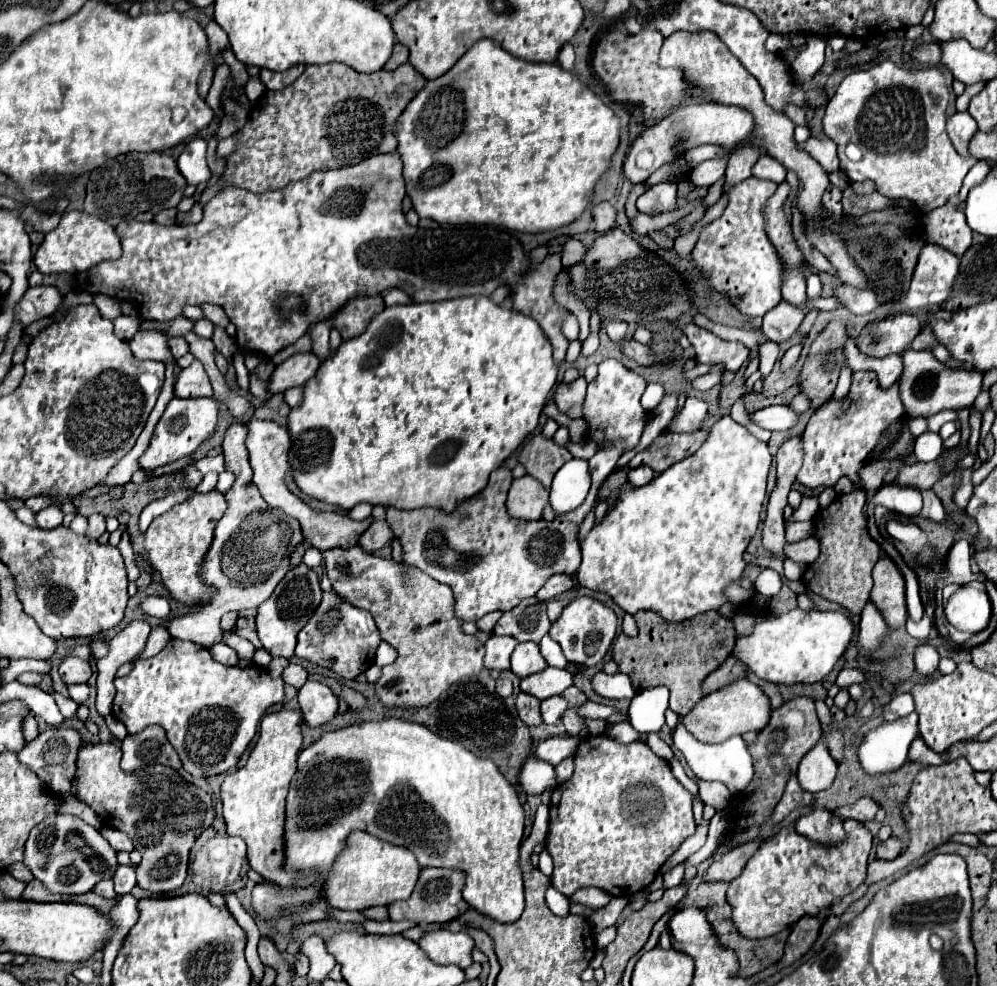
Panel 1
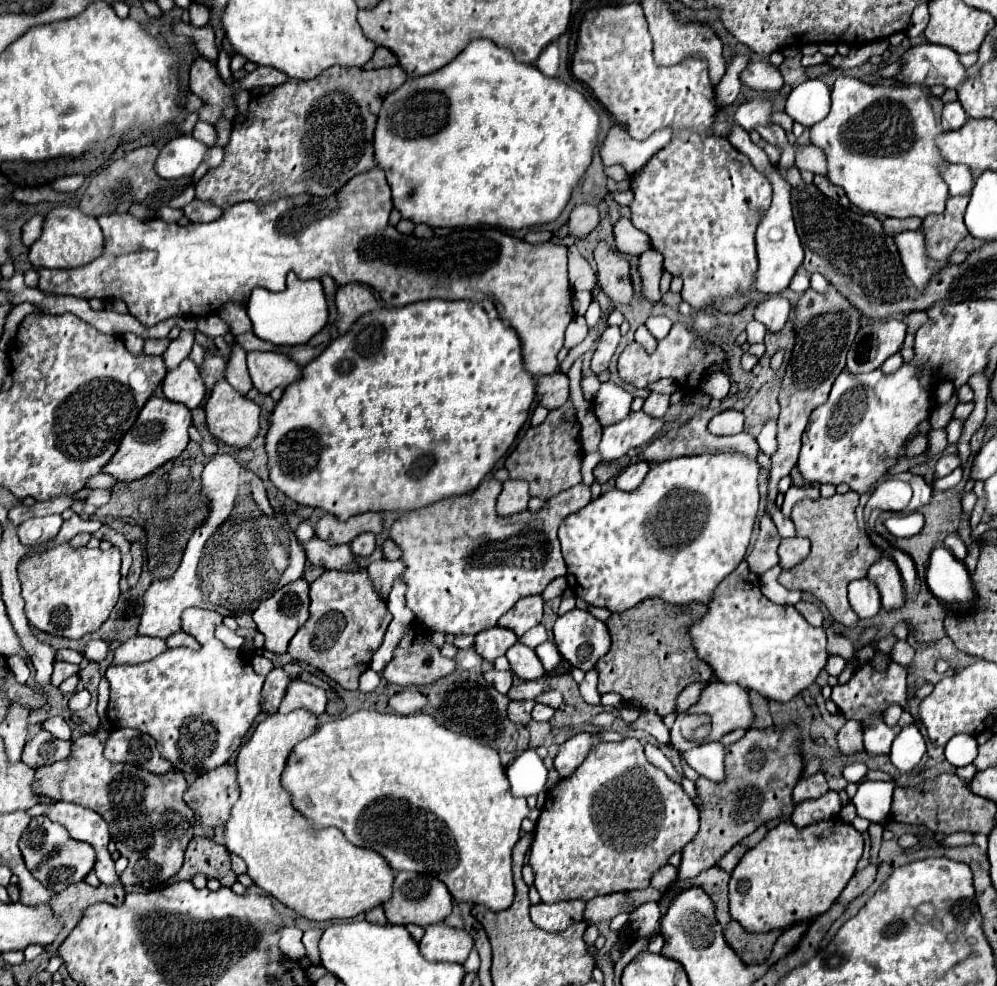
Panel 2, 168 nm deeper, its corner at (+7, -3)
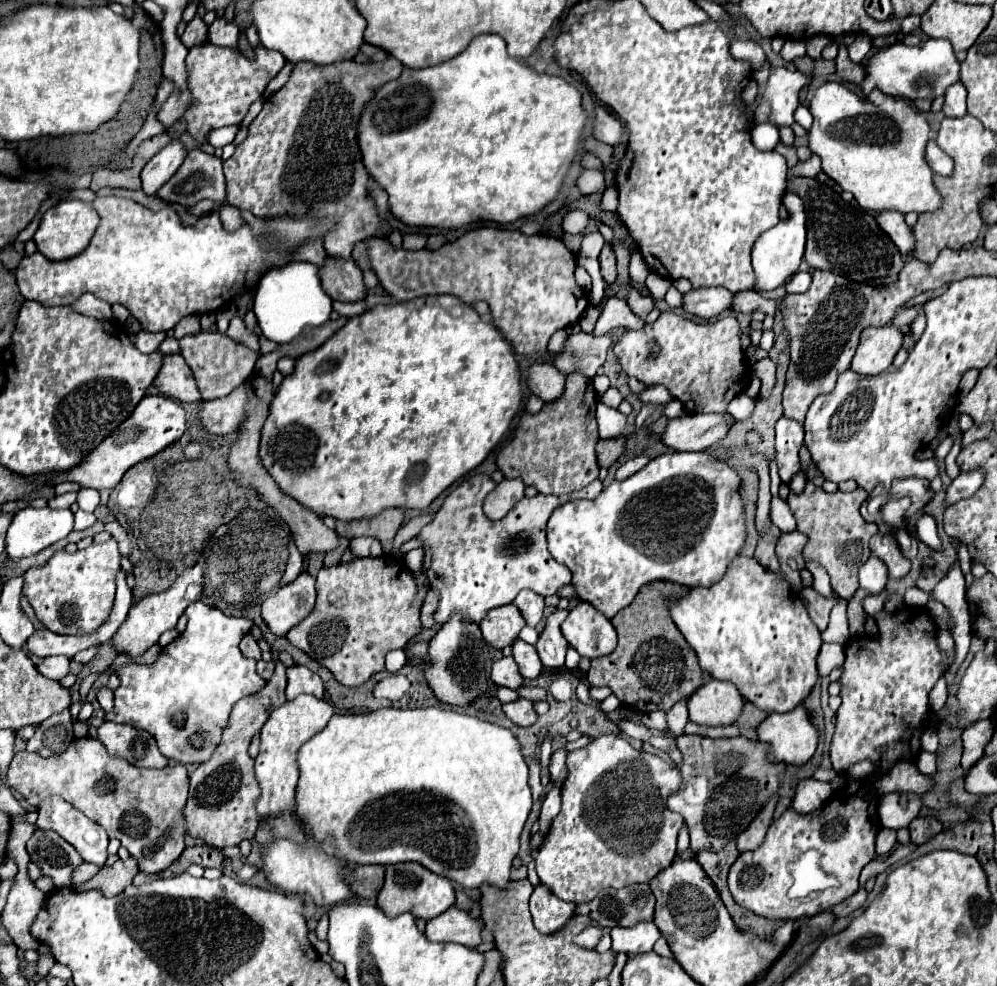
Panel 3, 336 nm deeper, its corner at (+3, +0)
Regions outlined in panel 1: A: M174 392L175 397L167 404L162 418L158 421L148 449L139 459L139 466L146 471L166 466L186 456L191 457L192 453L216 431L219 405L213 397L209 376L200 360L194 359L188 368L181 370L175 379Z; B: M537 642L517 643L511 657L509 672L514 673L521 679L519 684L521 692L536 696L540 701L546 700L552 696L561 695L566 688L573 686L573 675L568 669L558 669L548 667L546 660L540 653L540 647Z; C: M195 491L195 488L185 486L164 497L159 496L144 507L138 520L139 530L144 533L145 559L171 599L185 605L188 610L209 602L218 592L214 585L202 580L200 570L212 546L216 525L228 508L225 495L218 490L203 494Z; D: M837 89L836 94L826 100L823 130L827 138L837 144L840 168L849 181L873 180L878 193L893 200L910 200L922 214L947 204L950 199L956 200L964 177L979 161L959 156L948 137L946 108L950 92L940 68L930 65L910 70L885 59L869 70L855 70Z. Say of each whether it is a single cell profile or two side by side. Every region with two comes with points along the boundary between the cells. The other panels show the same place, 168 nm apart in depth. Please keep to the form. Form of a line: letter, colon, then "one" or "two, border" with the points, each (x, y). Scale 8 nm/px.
A: two, border (175, 397), (194, 397), (212, 397)
B: two, border (547, 667), (533, 673), (520, 678)
C: two, border (196, 492), (157, 515), (150, 522), (144, 533)
D: one

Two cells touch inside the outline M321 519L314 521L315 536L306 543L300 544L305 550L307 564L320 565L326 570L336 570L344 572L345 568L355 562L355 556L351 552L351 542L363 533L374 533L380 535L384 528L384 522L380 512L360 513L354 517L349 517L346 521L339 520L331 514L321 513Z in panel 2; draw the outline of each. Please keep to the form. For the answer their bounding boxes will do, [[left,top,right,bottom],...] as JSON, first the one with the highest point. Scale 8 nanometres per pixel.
[[314,512,384,544],[300,536,355,572]]

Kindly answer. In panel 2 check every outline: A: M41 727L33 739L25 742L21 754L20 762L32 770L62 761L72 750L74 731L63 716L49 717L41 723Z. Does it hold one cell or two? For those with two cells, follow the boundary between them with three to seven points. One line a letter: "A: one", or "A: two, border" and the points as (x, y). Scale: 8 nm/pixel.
A: two, border (42, 730), (48, 730), (55, 737), (70, 741)

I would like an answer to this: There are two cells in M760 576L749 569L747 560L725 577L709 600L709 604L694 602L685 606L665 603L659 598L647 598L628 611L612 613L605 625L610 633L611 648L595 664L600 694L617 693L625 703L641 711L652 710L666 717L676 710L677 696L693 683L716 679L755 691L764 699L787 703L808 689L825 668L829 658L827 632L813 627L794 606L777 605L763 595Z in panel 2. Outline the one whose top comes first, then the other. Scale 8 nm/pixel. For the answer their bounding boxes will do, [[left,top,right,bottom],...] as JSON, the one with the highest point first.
[[689,560,829,703],[595,598,714,717]]

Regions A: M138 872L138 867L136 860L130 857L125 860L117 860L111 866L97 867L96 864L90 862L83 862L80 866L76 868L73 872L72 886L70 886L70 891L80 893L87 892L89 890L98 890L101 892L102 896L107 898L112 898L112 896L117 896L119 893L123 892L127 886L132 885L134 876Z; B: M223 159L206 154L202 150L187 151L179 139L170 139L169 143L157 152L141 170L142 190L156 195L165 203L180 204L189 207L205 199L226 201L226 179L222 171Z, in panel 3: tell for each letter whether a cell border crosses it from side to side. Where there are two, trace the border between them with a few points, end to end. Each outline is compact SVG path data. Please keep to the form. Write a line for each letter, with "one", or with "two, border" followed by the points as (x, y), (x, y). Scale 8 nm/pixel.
A: two, border (100, 867), (96, 874), (86, 881), (72, 885)
B: two, border (189, 152), (178, 168), (156, 190), (156, 194)

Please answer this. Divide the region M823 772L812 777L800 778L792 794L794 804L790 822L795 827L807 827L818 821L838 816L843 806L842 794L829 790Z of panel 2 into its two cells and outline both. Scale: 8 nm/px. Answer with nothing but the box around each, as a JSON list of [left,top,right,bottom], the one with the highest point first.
[[792,772,829,804],[790,790,843,827]]

